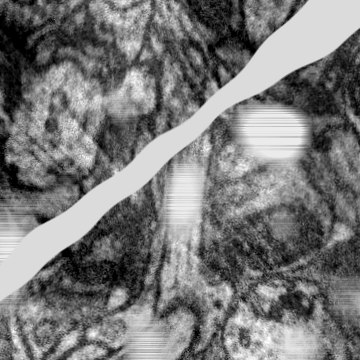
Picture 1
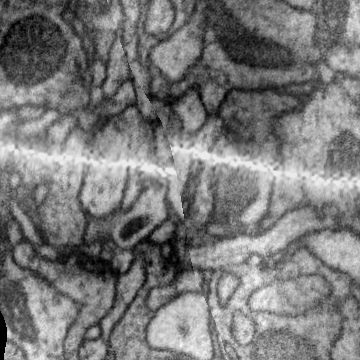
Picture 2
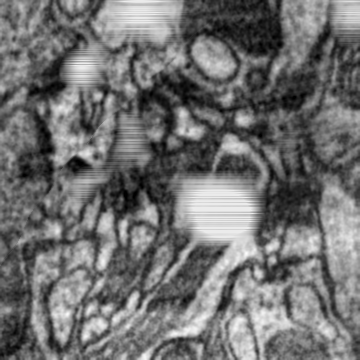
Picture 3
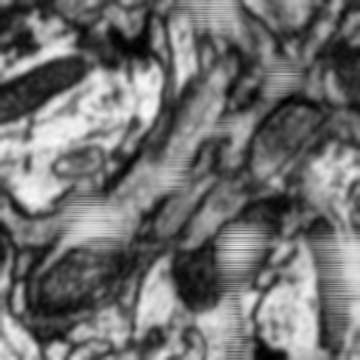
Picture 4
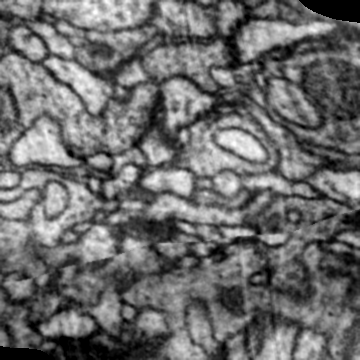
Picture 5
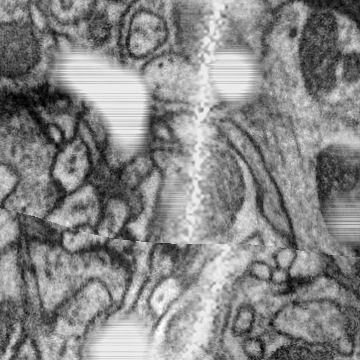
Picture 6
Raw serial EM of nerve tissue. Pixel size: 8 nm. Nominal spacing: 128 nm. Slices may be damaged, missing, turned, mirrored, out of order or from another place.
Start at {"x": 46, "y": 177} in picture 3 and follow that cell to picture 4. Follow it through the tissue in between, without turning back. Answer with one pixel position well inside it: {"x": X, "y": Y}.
{"x": 41, "y": 232}

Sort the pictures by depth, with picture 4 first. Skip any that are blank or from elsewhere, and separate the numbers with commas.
4, 1, 3, 6, 2, 5

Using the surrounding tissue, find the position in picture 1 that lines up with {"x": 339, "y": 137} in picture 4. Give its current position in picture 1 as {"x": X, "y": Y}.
{"x": 355, "y": 145}

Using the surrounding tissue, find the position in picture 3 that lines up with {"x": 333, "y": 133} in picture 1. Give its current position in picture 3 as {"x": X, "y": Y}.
{"x": 323, "y": 113}

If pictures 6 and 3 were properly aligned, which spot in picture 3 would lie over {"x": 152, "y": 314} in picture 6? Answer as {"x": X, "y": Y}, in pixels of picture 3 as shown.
{"x": 140, "y": 288}

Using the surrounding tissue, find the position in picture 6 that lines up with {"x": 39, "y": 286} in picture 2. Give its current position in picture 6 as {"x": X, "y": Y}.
{"x": 45, "y": 275}

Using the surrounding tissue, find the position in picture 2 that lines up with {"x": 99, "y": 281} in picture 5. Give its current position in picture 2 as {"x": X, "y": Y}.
{"x": 315, "y": 231}

